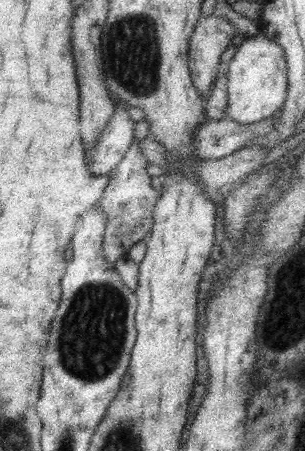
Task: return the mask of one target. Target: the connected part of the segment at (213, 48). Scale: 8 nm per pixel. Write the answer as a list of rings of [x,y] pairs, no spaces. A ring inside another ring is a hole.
[[[199,17],[188,52],[189,71],[199,95],[207,97],[211,93],[221,54],[232,44],[231,39],[237,34],[235,26],[223,17]]]

